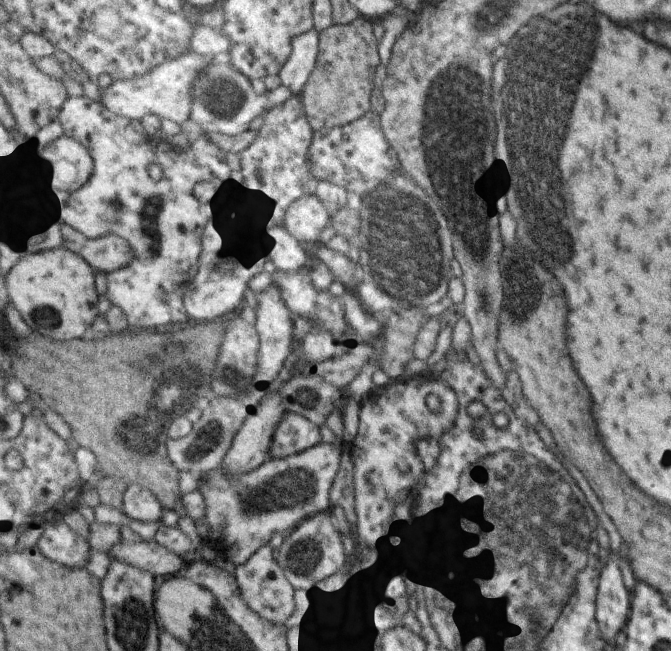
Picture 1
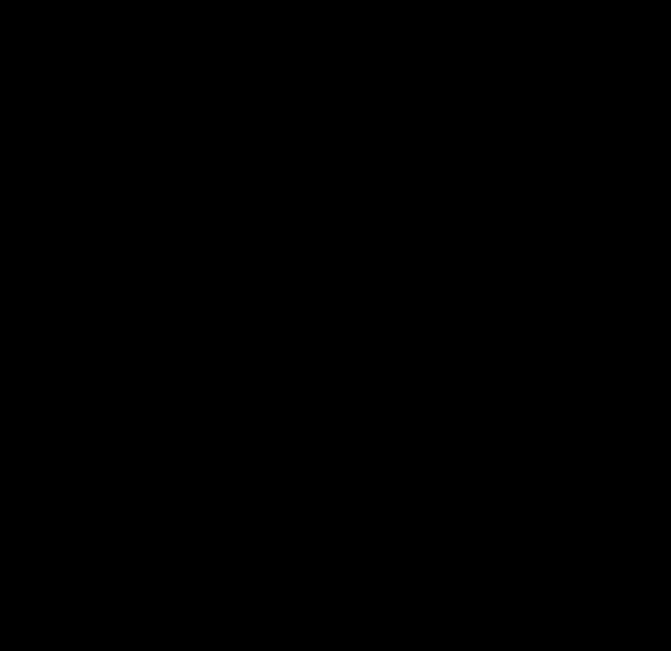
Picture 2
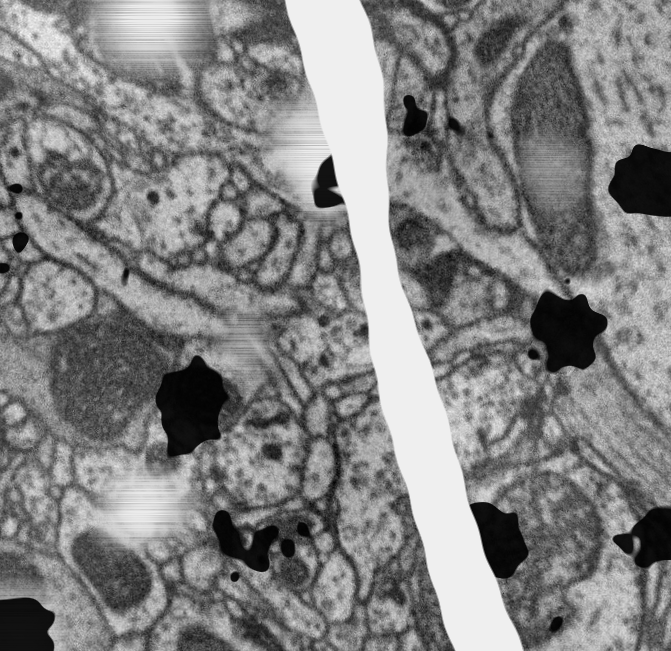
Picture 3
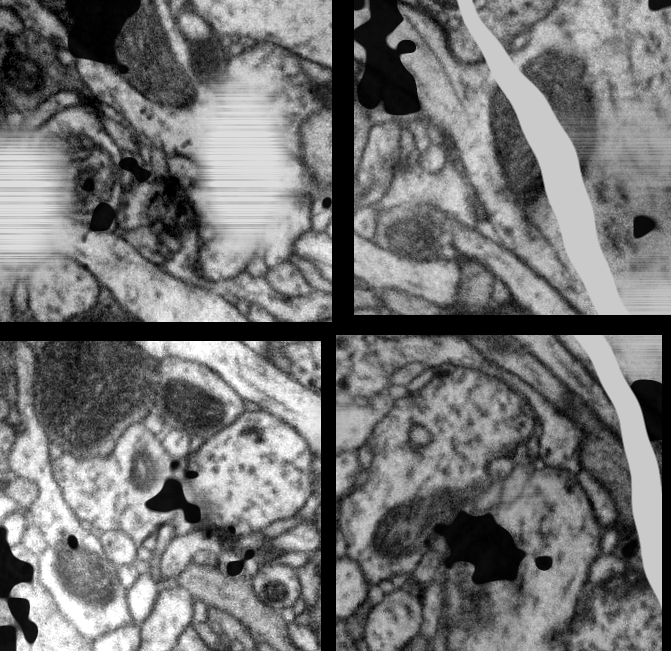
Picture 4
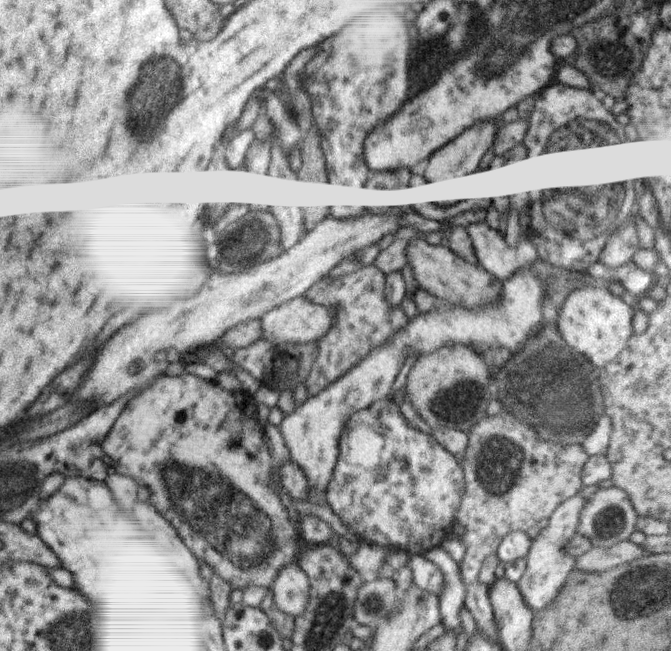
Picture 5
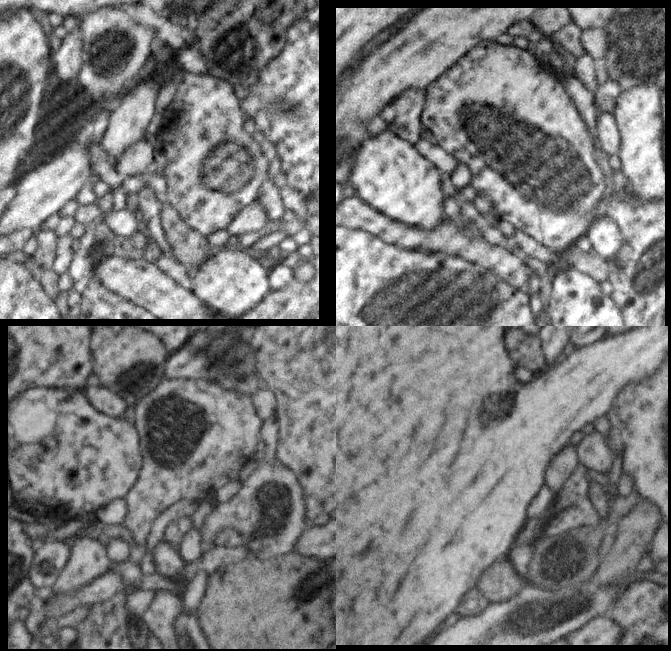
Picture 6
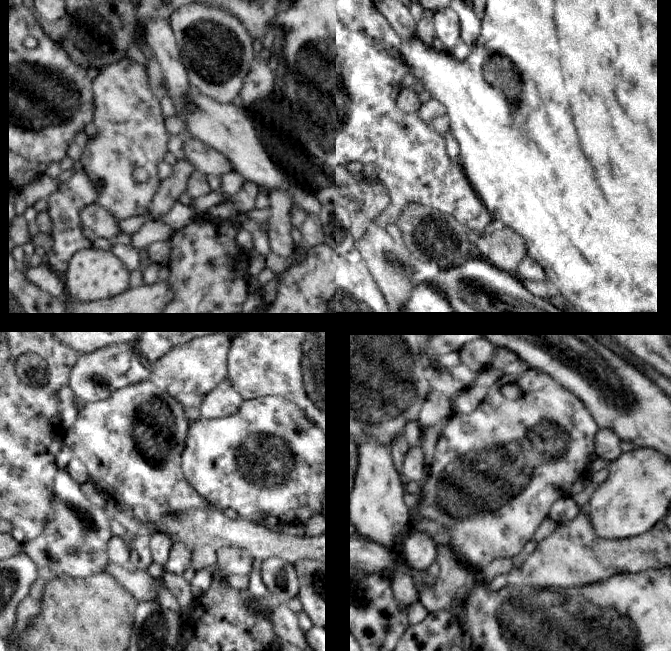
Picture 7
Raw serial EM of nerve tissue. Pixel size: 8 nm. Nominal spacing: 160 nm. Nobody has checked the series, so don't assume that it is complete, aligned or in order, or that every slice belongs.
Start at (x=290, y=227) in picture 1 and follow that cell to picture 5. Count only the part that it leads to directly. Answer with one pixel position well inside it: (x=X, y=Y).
(x=436, y=270)

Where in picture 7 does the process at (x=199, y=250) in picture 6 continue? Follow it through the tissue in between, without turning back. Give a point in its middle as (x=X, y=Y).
(x=170, y=191)

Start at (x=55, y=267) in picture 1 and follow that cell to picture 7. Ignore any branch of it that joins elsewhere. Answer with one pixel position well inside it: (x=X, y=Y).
(x=95, y=275)

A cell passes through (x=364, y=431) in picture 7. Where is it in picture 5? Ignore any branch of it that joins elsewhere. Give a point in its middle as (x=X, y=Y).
(x=360, y=319)

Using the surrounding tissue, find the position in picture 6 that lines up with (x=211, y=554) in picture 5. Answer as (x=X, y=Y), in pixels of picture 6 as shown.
(x=539, y=216)

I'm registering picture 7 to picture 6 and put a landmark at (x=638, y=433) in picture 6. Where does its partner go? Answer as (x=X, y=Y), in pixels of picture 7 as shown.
(x=350, y=100)

